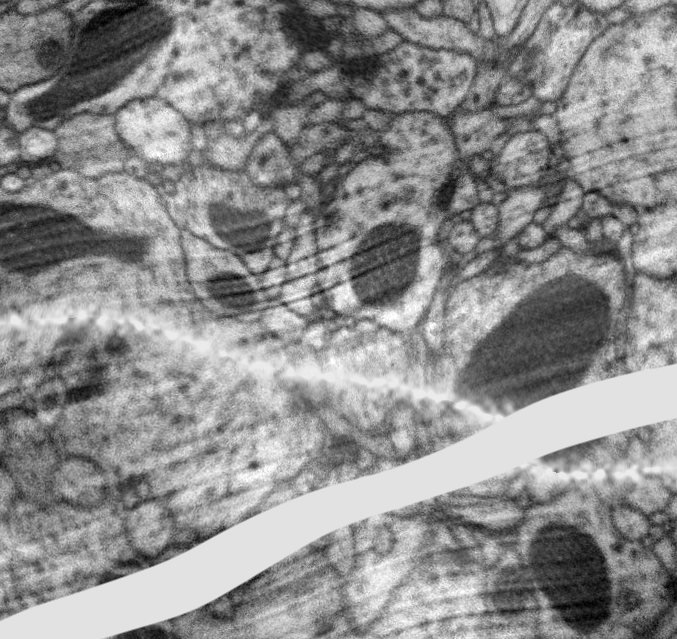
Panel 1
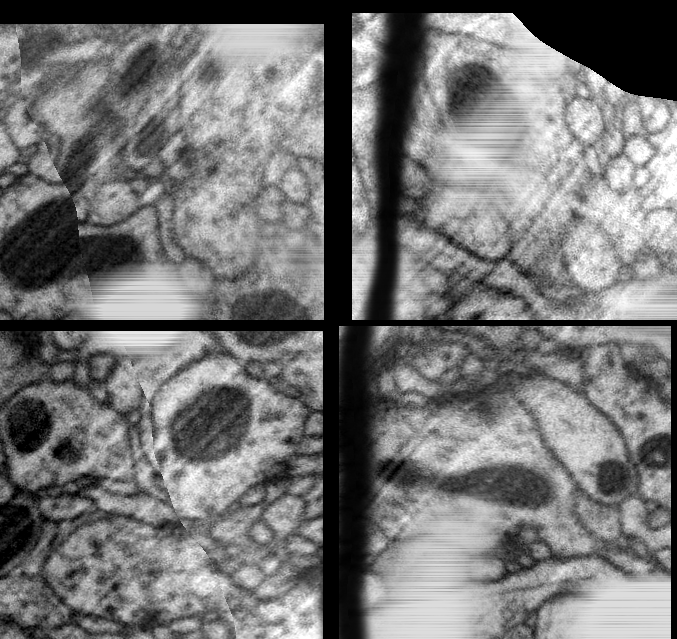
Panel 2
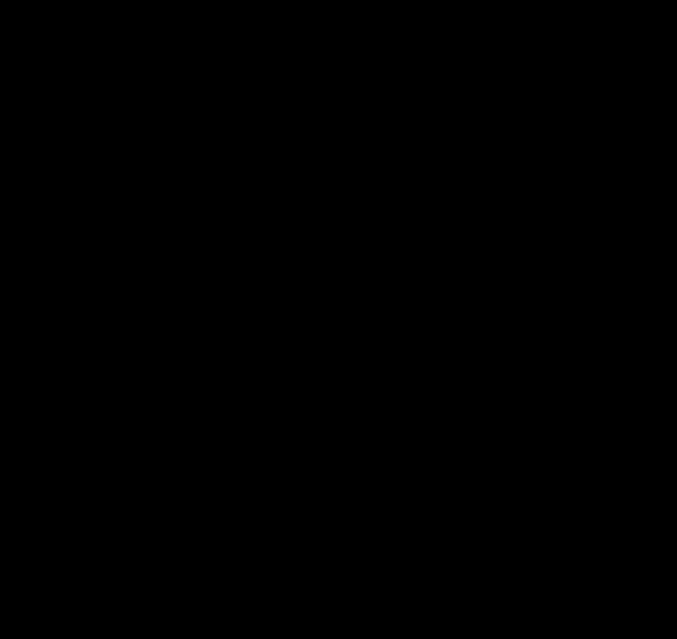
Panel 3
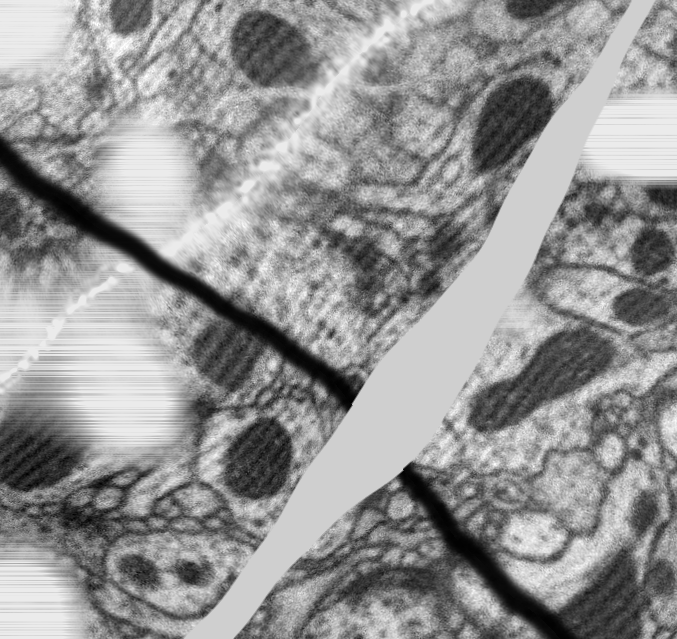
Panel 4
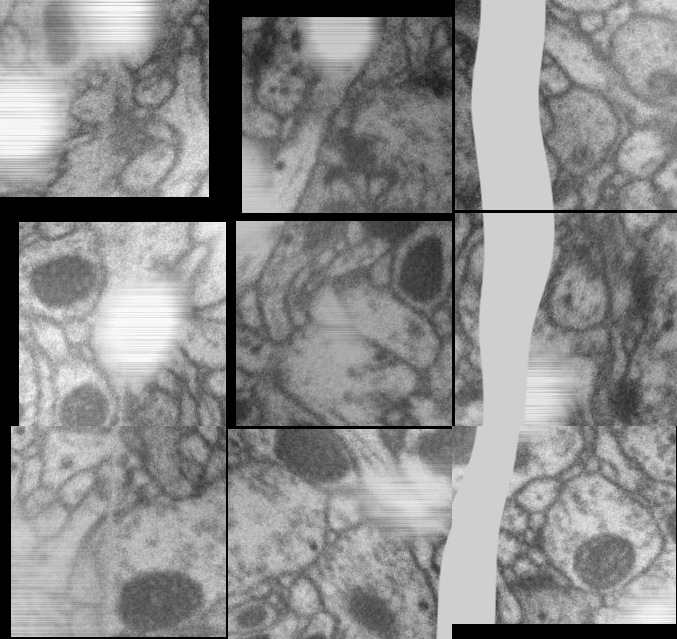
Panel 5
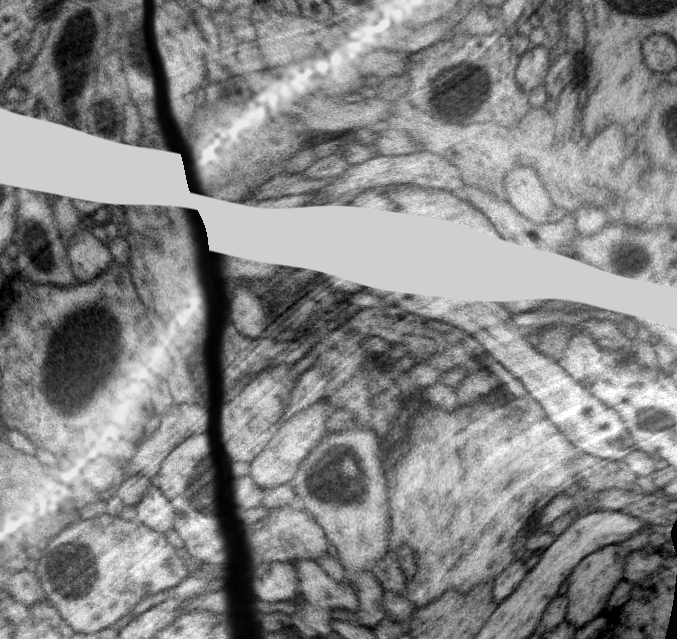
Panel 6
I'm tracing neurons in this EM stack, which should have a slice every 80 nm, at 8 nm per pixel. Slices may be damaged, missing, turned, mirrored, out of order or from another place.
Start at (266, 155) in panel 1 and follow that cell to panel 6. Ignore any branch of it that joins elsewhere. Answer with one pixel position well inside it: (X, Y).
(271, 581)

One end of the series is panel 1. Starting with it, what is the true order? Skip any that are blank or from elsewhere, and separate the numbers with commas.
1, 4, 2, 6, 5

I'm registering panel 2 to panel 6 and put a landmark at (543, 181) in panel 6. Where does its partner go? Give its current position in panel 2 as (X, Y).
(601, 242)

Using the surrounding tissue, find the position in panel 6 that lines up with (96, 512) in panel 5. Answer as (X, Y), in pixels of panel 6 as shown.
(210, 34)

